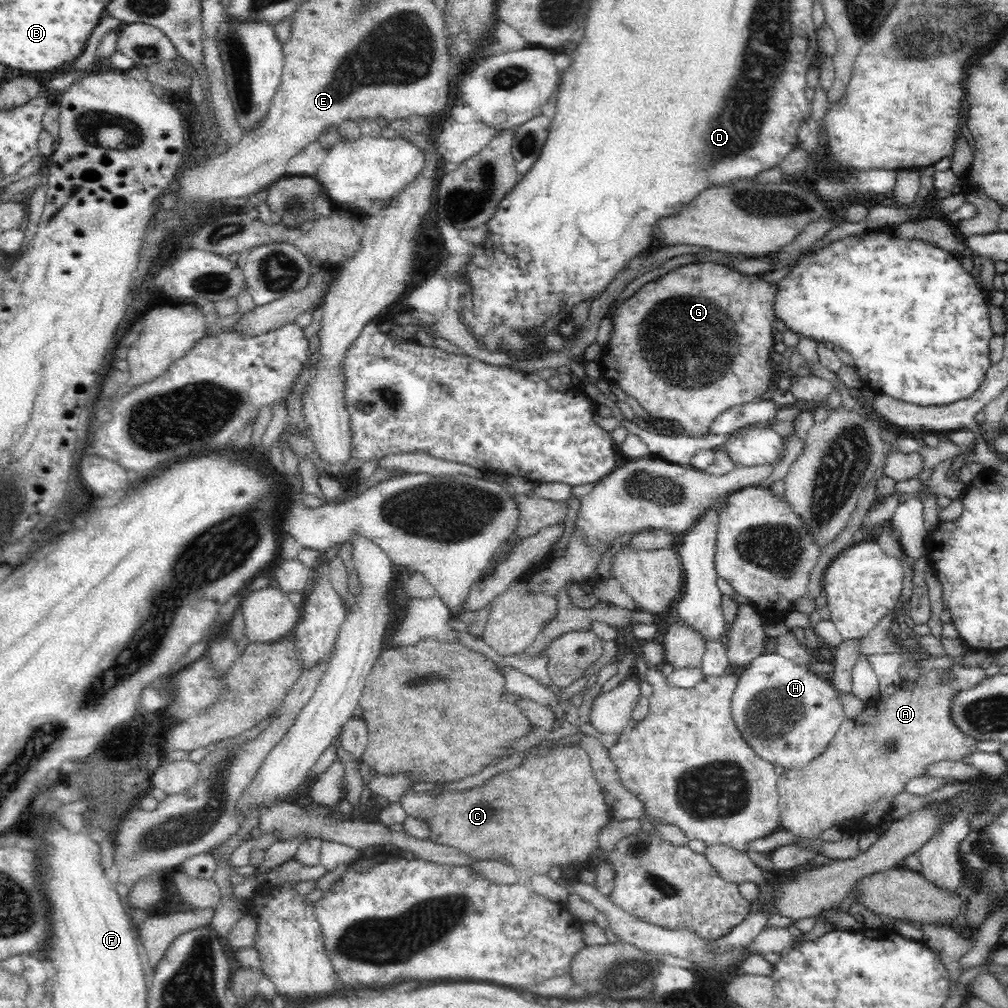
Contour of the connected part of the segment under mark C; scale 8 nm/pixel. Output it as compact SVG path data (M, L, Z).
M562 744L562 748L549 749L540 753L532 749L522 766L504 770L486 780L482 786L459 792L442 791L435 796L433 791L418 793L408 791L400 800L404 811L416 818L429 819L432 843L459 848L469 858L478 861L494 860L513 864L526 874L536 878L539 874L548 875L552 868L575 866L584 870L590 866L590 854L598 847L598 830L611 820L602 788L594 777L587 752L579 745Z

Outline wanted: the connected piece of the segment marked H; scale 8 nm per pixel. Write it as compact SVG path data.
M763 652L752 660L752 664L742 672L732 695L733 720L749 747L758 756L774 766L782 768L802 768L814 760L830 744L840 724L845 719L845 696L834 689L826 679L818 678L806 666L798 666L777 652Z

